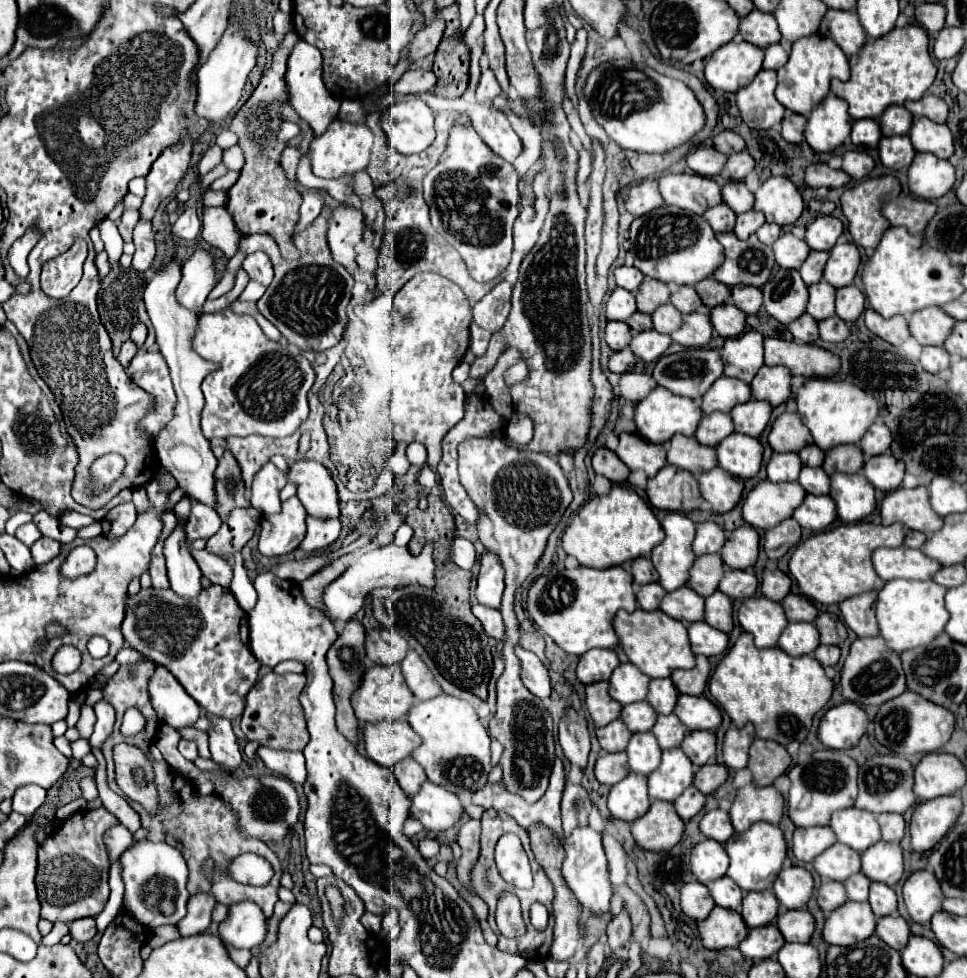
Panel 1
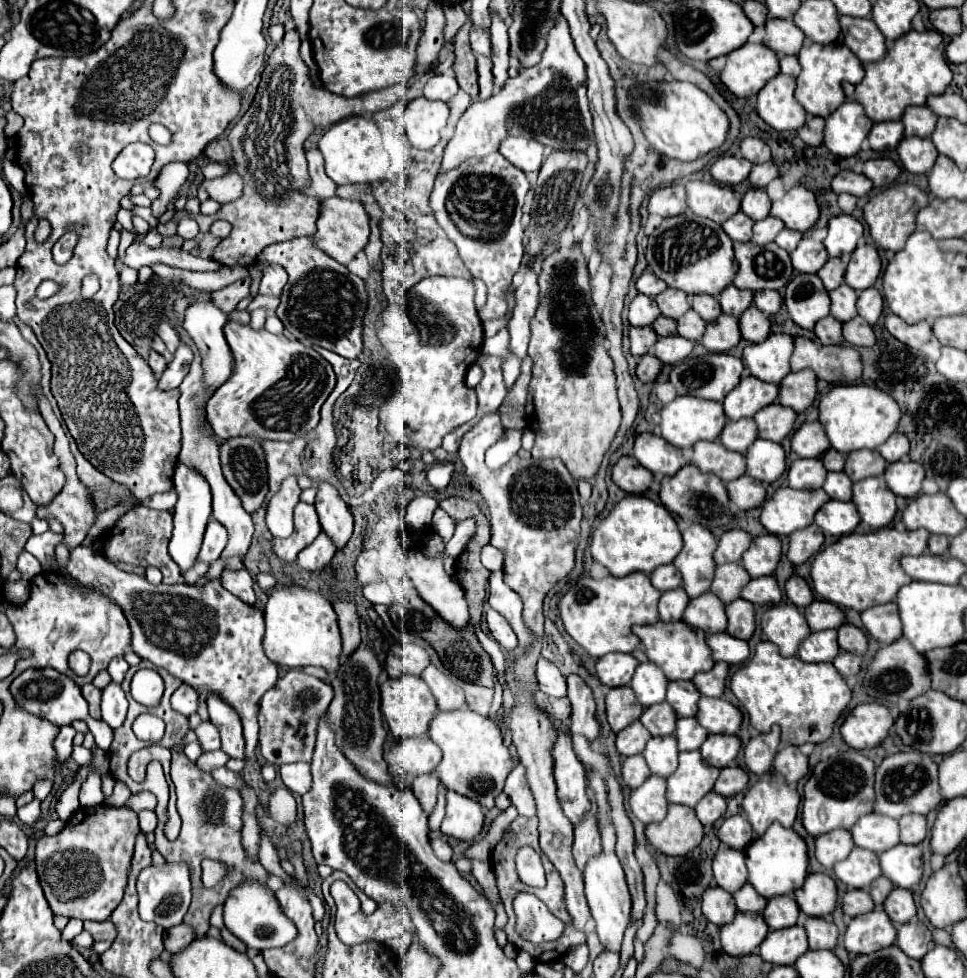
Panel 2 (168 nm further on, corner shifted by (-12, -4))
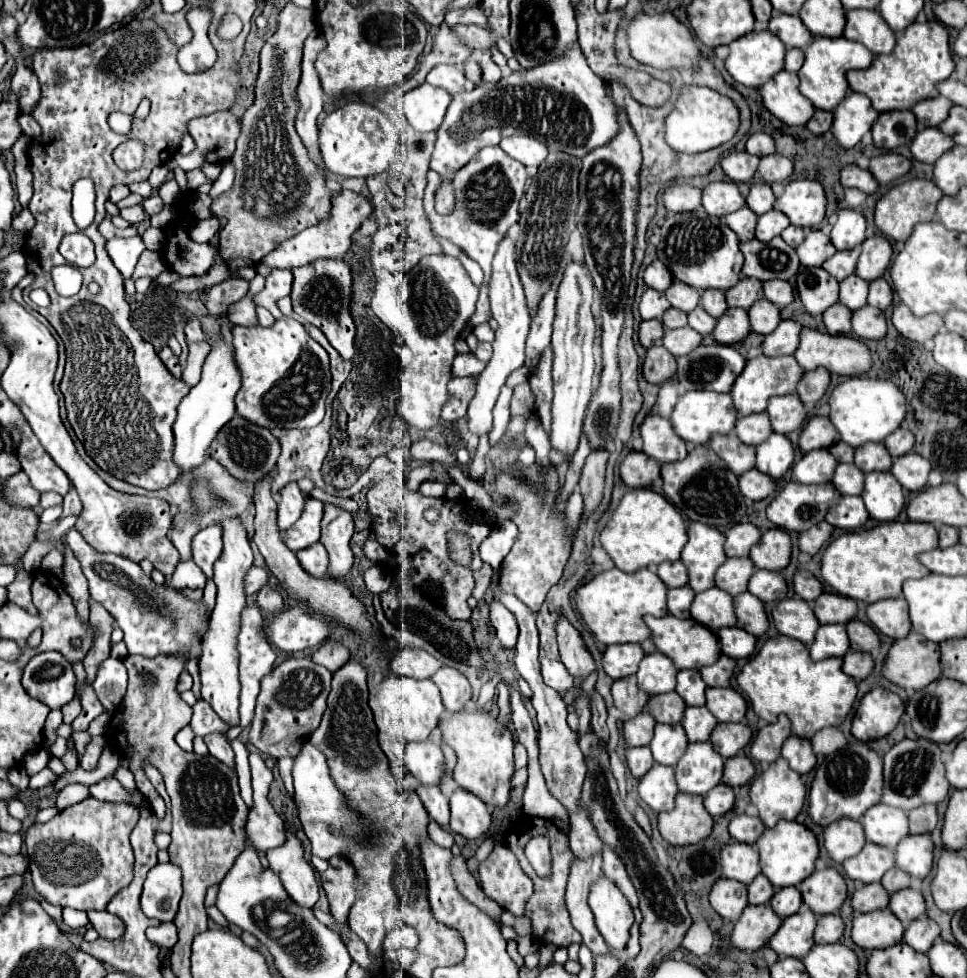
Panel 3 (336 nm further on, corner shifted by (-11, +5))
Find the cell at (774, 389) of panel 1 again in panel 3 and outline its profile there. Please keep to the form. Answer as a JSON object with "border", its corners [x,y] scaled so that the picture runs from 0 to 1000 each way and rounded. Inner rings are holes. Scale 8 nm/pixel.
{"border":[[[845,375],[841,379],[832,379],[828,390],[824,392],[824,404],[830,414],[839,416],[843,414],[855,400],[857,396],[857,379],[851,375]]]}

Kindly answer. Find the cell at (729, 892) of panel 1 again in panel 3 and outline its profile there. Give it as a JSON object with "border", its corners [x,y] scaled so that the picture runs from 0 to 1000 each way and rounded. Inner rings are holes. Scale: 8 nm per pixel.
{"border":[[[783,895],[772,905],[772,913],[775,913],[775,923],[777,925],[791,925],[799,917],[799,905],[793,901],[791,895]]]}

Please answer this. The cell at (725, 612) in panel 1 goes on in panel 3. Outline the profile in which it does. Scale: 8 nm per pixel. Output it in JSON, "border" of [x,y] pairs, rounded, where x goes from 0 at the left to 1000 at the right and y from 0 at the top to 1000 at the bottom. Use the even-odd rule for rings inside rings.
{"border":[[[775,604],[762,608],[758,612],[758,621],[760,621],[760,629],[762,629],[762,641],[770,643],[777,649],[789,649],[795,641],[789,617],[777,608]]]}

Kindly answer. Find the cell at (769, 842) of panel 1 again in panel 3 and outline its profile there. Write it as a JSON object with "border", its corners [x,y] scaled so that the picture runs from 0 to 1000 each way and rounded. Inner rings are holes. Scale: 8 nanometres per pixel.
{"border":[[[808,837],[799,848],[791,848],[789,854],[781,860],[785,870],[785,884],[787,893],[795,899],[795,903],[801,909],[814,907],[814,905],[826,905],[832,897],[841,893],[841,882],[847,874],[847,864],[843,854],[824,839],[812,839]]]}

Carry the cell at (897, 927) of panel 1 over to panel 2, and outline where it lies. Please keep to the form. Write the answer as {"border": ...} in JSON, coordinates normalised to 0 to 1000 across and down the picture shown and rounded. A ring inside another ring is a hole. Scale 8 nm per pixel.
{"border":[[[937,943],[929,949],[927,965],[945,982],[953,982],[958,973],[966,967],[962,951],[953,943]]]}

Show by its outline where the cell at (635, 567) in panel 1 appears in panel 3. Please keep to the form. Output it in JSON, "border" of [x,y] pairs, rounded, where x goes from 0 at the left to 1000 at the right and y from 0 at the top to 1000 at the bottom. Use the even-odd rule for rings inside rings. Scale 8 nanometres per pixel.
{"border":[[[688,574],[679,580],[679,588],[681,592],[692,600],[702,600],[710,596],[710,582],[706,578],[706,574]]]}

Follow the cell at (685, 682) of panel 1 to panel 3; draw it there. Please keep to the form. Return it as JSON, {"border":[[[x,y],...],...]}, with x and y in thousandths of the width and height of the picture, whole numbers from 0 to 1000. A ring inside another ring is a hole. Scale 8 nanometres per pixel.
{"border":[[[746,670],[741,678],[725,684],[725,692],[731,698],[731,702],[754,702],[758,686],[760,686],[760,674]]]}

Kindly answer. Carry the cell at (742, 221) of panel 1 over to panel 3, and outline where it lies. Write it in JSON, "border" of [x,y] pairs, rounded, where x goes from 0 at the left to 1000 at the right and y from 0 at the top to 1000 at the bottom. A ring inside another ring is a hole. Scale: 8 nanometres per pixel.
{"border":[[[797,214],[795,218],[787,220],[783,226],[783,234],[781,234],[781,242],[789,248],[795,248],[799,242],[804,242],[812,232],[816,232],[816,224],[812,220],[808,220],[808,216]]]}

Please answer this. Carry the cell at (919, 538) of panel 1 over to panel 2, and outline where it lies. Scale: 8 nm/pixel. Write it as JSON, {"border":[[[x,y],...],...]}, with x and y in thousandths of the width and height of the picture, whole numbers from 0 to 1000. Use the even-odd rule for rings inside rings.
{"border":[[[964,546],[964,548],[962,548],[962,554],[960,554],[960,562],[962,562],[964,566],[978,566],[978,564],[980,564],[980,556],[982,556],[982,550],[980,550],[980,548]]]}

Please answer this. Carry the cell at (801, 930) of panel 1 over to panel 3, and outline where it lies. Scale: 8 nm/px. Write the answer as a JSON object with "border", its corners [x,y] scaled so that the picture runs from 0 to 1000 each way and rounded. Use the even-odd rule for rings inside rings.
{"border":[[[863,934],[859,936],[845,936],[843,948],[843,964],[866,964],[872,956],[872,940]]]}

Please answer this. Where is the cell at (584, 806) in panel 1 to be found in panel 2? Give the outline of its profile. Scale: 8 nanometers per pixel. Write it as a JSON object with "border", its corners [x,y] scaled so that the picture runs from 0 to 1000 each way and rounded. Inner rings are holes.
{"border":[[[614,828],[606,832],[606,836],[594,847],[594,879],[598,890],[604,890],[608,879],[618,875],[623,871],[620,863],[620,851],[618,851],[618,840]]]}

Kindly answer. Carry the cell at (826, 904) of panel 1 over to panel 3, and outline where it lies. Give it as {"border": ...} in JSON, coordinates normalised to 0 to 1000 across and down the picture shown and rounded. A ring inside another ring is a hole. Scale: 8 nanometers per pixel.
{"border":[[[911,903],[886,905],[880,917],[880,927],[884,934],[899,934],[905,929],[915,929],[919,925],[919,913]]]}

